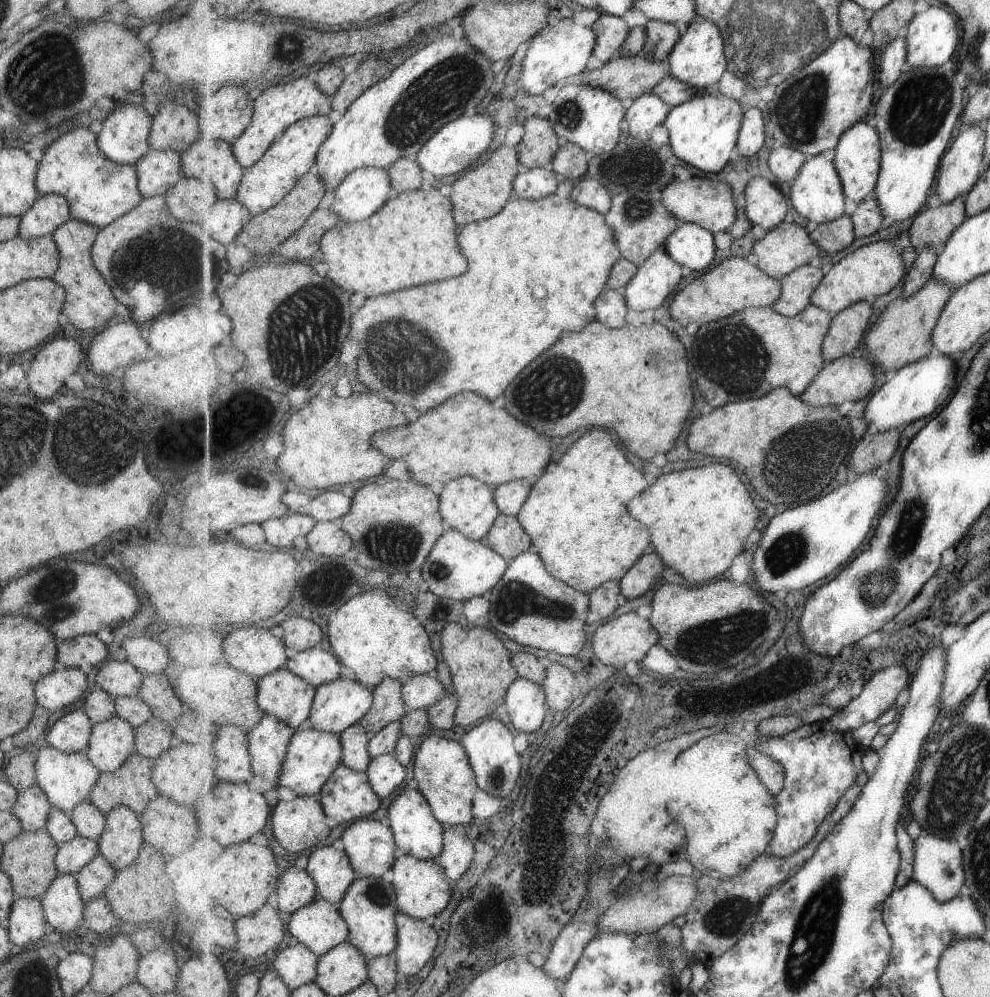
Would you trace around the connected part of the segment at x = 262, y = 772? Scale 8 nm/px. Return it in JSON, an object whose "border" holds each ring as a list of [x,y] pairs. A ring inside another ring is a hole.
{"border":[[[266,713],[249,732],[252,767],[256,775],[270,780],[277,787],[286,762],[286,754],[294,728],[275,715]]]}

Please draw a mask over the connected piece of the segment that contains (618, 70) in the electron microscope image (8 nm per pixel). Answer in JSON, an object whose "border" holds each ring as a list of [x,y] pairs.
{"border":[[[617,55],[603,67],[590,70],[581,83],[604,88],[628,104],[651,92],[669,74],[670,66],[647,55]]]}

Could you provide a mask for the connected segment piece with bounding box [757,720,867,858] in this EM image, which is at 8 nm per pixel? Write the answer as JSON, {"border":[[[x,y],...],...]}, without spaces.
{"border":[[[829,720],[803,725],[782,736],[758,735],[759,748],[771,754],[786,769],[784,787],[775,796],[778,826],[769,854],[787,858],[803,850],[819,834],[826,818],[853,784],[865,777],[862,758],[867,748],[857,744],[852,730],[835,730]]]}

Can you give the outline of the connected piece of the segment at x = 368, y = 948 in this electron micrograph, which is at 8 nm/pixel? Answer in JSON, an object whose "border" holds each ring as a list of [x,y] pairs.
{"border":[[[375,877],[359,878],[351,884],[350,891],[338,906],[339,912],[349,926],[349,944],[359,948],[368,960],[396,952],[398,948],[398,925],[395,916],[399,913],[395,886]]]}

